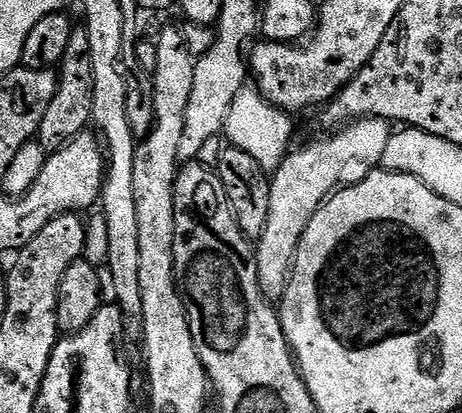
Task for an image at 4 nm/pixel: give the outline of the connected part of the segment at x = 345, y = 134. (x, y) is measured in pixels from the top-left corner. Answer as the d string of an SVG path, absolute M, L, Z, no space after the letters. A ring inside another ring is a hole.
M369 118L352 120L333 132L336 132L333 136L324 136L321 140L306 145L305 148L298 149L297 147L289 151L284 161L278 165L275 172L271 173L270 210L264 232L258 237L258 243L255 245L258 286L262 290L264 299L269 302L280 302L284 299L284 291L288 288L288 278L292 274L292 265L296 263L296 251L310 218L314 218L314 214L328 197L335 196L341 188L349 188L351 184L362 182L371 172L381 167L380 159L386 151L386 142L390 142L393 129L387 120Z

